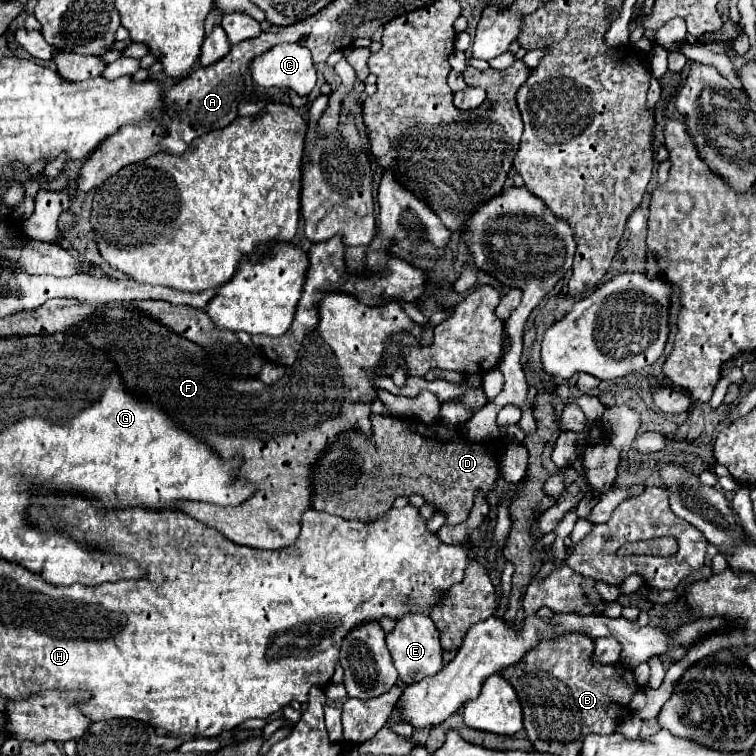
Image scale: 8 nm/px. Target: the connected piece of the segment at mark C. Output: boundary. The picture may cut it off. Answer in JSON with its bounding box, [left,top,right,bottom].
[252,43,316,97]

